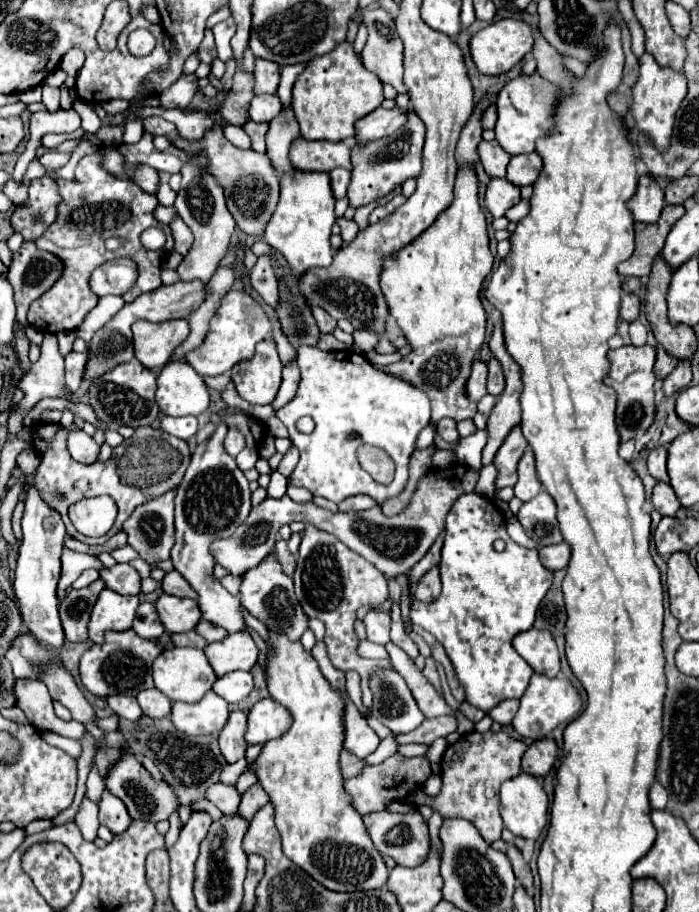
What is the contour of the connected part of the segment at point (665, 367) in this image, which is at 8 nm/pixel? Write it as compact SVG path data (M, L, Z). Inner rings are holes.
M658 346L658 360L656 360L656 366L654 366L656 376L666 378L672 372L672 368L676 368L676 364L678 364L678 358L672 358L662 346Z

